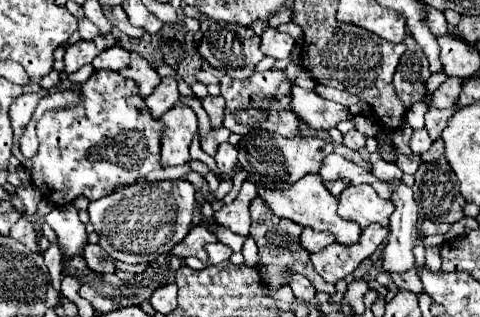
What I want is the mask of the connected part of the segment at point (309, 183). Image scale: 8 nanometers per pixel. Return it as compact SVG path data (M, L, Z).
M308 174L304 176L300 182L296 182L294 186L286 188L286 190L264 190L258 188L258 194L264 198L264 202L270 206L270 210L280 216L280 218L288 218L294 220L300 226L312 226L314 230L326 230L330 232L338 244L342 246L352 246L360 240L362 228L356 222L344 220L338 216L338 198L334 198L322 184L322 178L318 174Z

